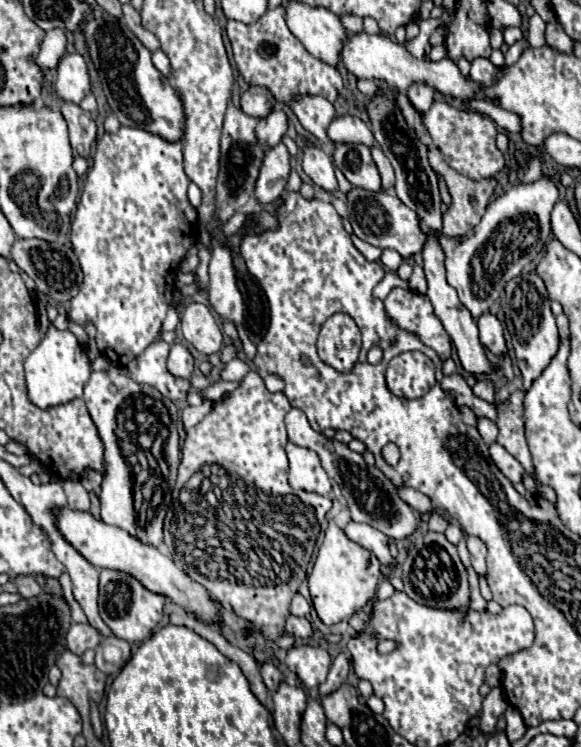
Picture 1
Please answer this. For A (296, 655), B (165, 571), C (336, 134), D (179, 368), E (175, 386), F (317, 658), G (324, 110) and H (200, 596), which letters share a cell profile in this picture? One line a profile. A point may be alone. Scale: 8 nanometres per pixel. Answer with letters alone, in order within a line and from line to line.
A F
B H
C
D
E
G

